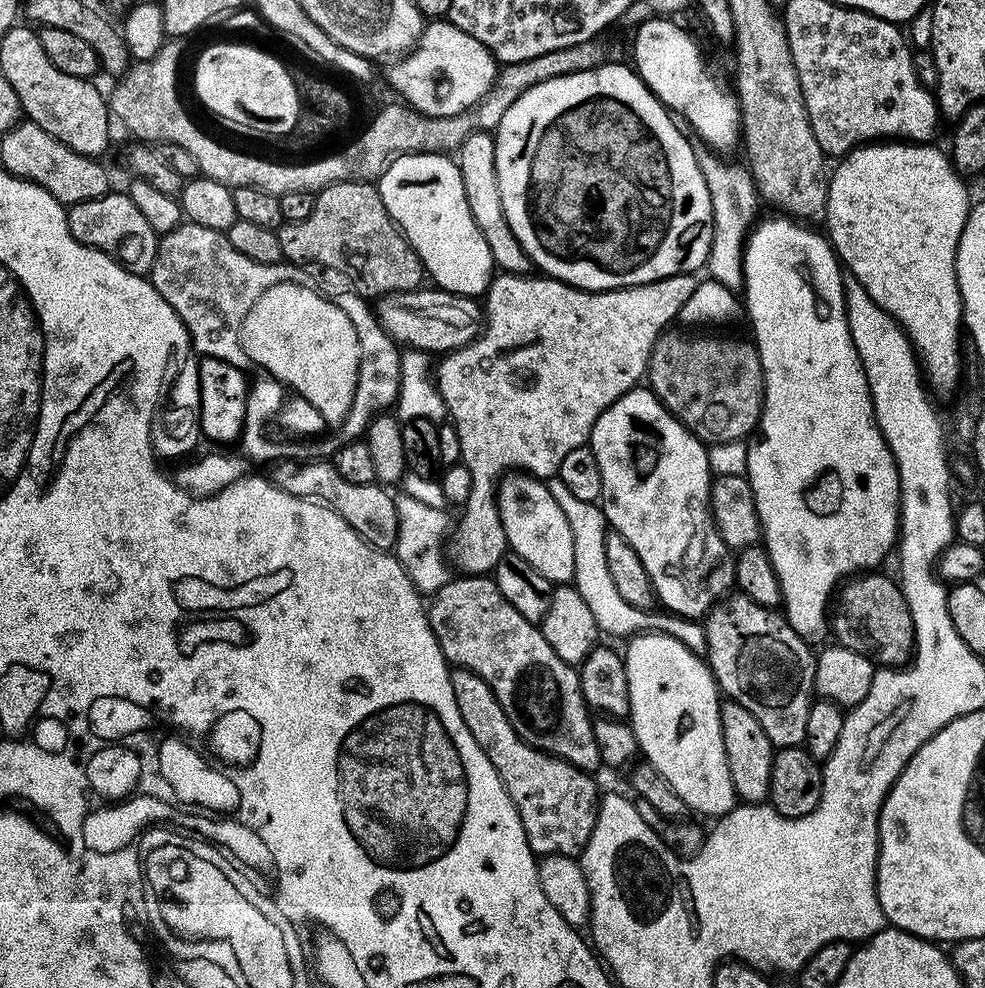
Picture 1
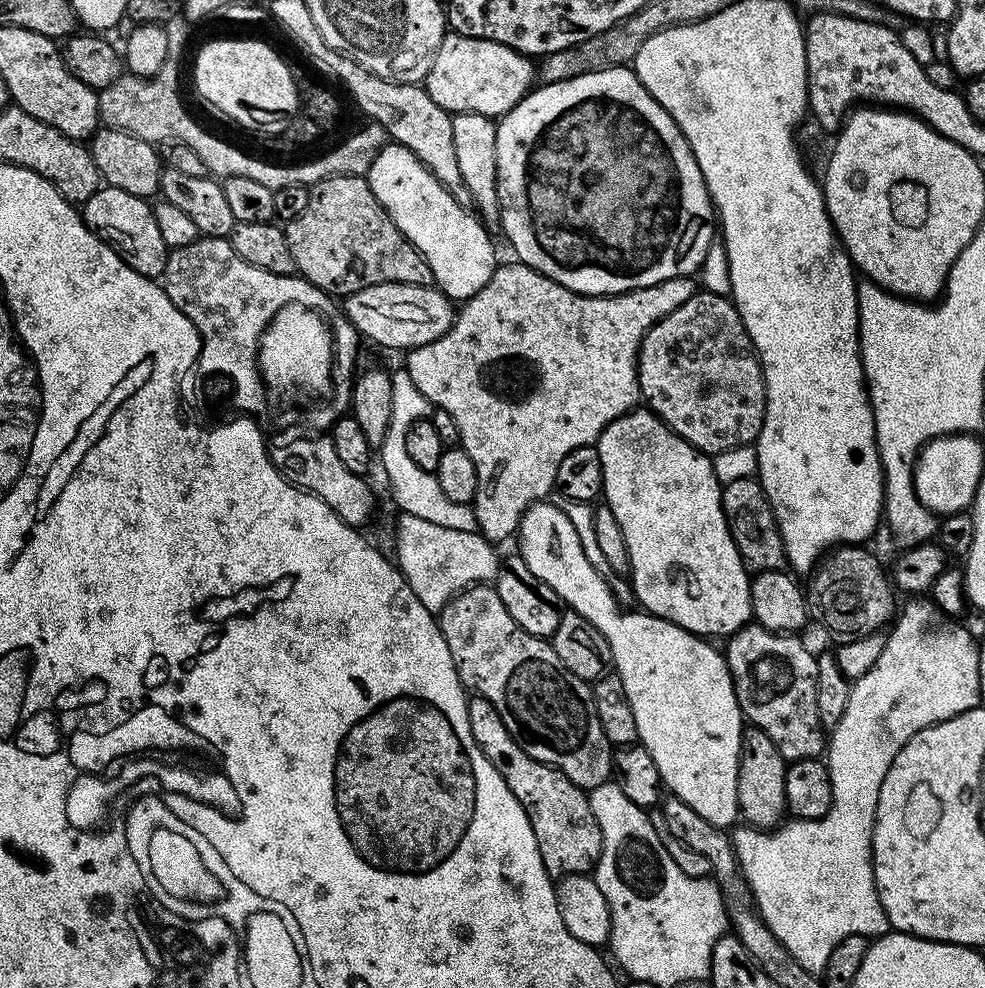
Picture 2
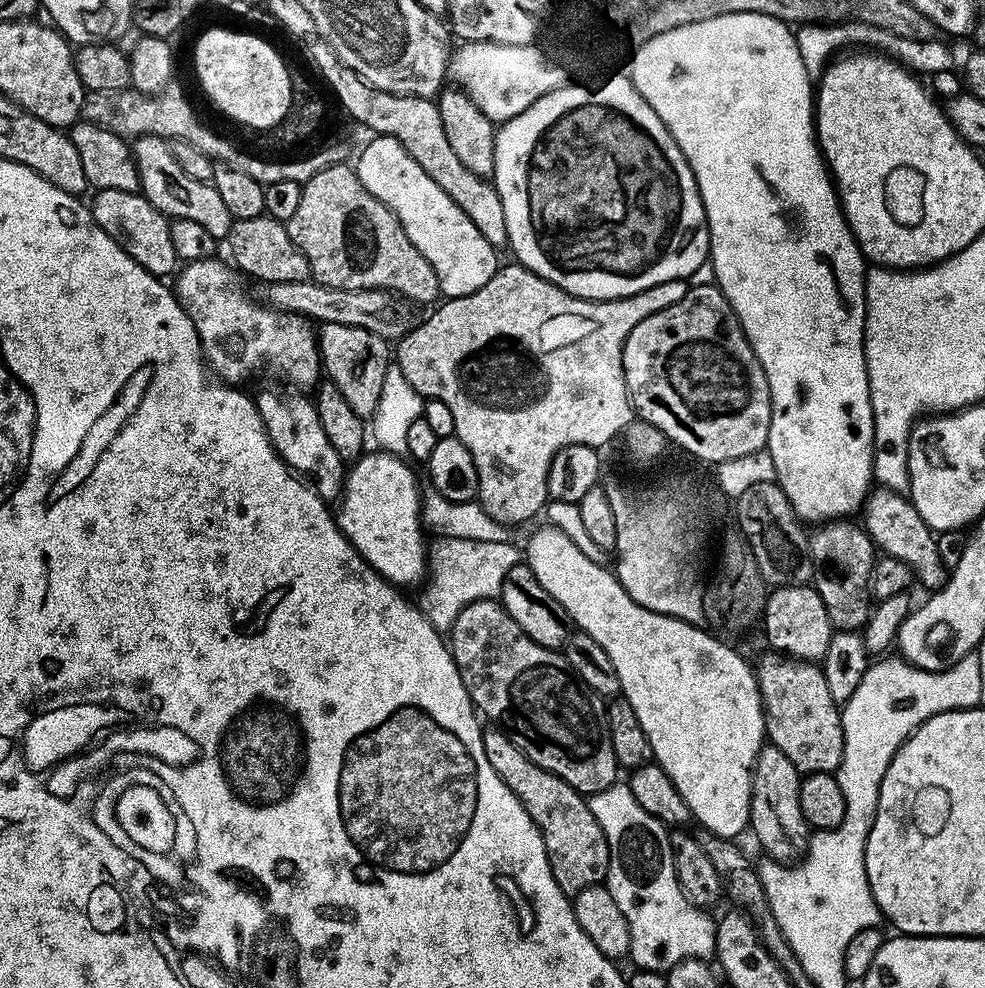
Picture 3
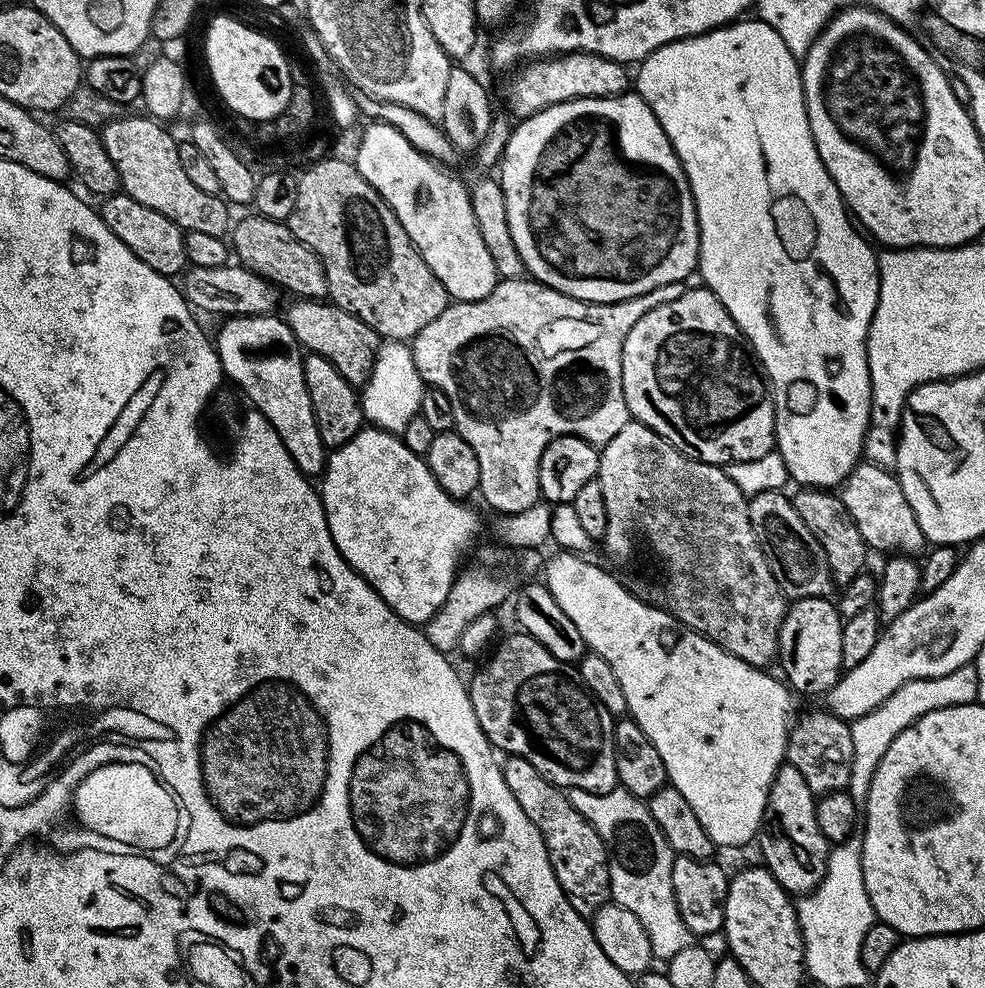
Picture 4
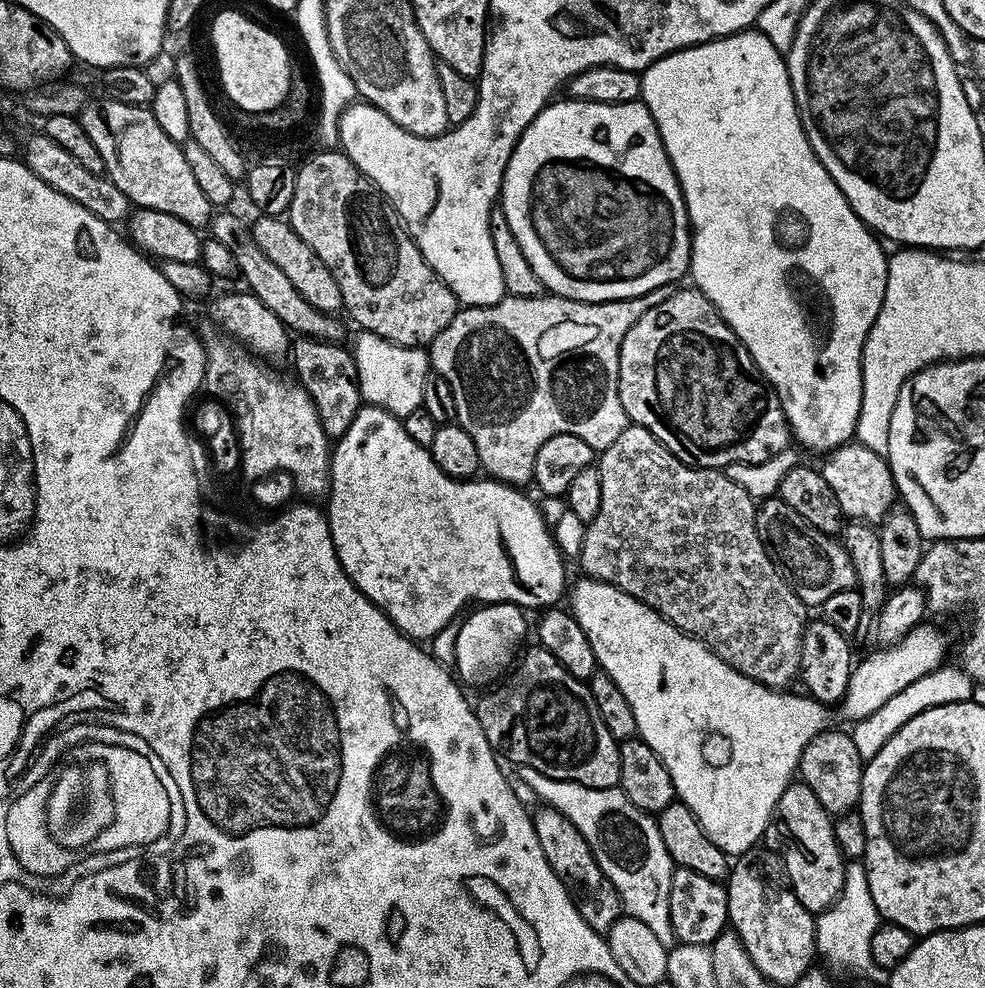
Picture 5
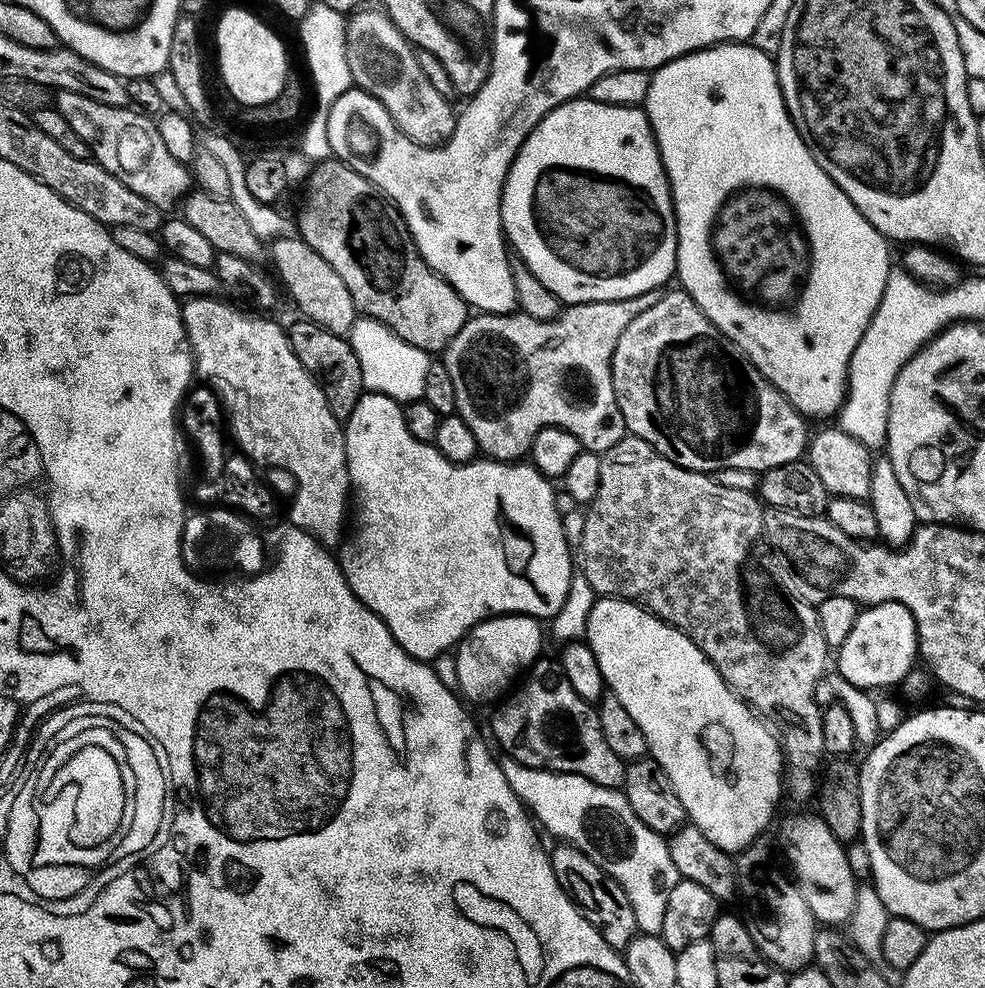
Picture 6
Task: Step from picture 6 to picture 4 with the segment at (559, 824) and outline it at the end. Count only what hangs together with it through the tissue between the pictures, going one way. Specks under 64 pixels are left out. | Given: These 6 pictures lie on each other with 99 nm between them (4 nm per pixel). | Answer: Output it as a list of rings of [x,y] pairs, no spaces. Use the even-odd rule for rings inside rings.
[[[573,788],[568,792],[568,797],[573,806],[587,818],[590,826],[598,830],[604,848],[608,851],[611,899],[642,922],[649,935],[653,957],[657,961],[666,962],[674,958],[678,950],[686,950],[693,943],[694,937],[682,920],[674,898],[674,853],[666,838],[662,838],[662,830],[658,830],[654,818],[650,818],[647,803],[623,790],[594,794]]]

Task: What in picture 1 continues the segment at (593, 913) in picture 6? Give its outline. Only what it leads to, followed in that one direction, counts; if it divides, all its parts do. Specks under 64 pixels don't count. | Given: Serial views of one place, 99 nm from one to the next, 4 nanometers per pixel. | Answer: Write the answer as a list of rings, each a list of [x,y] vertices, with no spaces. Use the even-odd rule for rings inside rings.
[[[453,667],[451,674],[450,686],[454,686],[458,714],[462,714],[466,730],[474,734],[474,742],[482,746],[482,754],[490,758],[490,766],[494,766],[504,789],[510,794],[533,853],[541,857],[579,857],[596,825],[598,795],[593,777],[565,760],[531,748],[506,718],[494,690],[490,690],[478,674],[458,667]]]

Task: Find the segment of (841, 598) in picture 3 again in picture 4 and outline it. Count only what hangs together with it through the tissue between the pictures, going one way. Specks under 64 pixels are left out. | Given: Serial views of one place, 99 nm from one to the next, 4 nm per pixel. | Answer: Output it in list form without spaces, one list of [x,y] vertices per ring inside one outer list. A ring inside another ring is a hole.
[[[801,487],[800,492],[791,493],[790,499],[794,510],[798,510],[798,518],[814,538],[818,538],[818,546],[826,554],[828,572],[837,585],[843,586],[851,582],[859,572],[865,571],[870,555],[868,543],[858,534],[858,526],[854,526],[854,518],[850,518],[850,510],[846,510],[843,499],[835,491],[819,488]]]

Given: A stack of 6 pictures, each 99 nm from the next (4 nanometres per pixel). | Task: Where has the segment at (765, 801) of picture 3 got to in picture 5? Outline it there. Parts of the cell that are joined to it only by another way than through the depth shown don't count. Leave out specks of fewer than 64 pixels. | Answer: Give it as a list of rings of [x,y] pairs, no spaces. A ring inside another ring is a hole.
[[[793,782],[788,785],[782,798],[778,798],[776,809],[772,811],[772,820],[762,837],[763,847],[776,852],[777,858],[784,863],[792,893],[813,914],[828,909],[839,898],[844,885],[846,861],[838,850],[833,823],[833,817],[822,806],[822,802],[814,798],[814,790],[803,782]]]

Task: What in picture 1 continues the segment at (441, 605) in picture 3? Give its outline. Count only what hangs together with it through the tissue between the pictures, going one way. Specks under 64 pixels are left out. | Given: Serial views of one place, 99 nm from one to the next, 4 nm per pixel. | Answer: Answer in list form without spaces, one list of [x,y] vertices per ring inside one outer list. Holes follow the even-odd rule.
[[[403,494],[395,497],[398,514],[398,534],[394,545],[396,560],[406,570],[412,585],[421,594],[436,592],[450,579],[450,560],[446,555],[446,541],[450,536],[447,511],[444,508],[426,506],[418,502],[418,498],[410,498]]]

